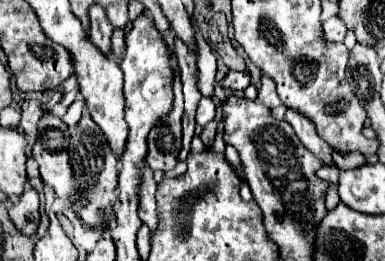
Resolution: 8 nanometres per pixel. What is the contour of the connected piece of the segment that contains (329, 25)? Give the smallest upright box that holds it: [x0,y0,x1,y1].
[324,16,348,42]

